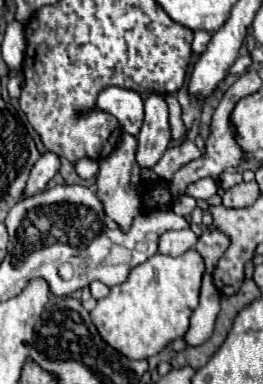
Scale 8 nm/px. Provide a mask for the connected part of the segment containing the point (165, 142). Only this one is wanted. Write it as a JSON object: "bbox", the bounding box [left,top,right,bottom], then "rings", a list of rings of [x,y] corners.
{"bbox":[135,94,169,170],"rings":[[[151,94],[145,100],[145,120],[137,136],[137,142],[139,146],[135,160],[141,168],[147,170],[151,170],[159,162],[163,152],[169,148],[169,108],[159,94]]]}

